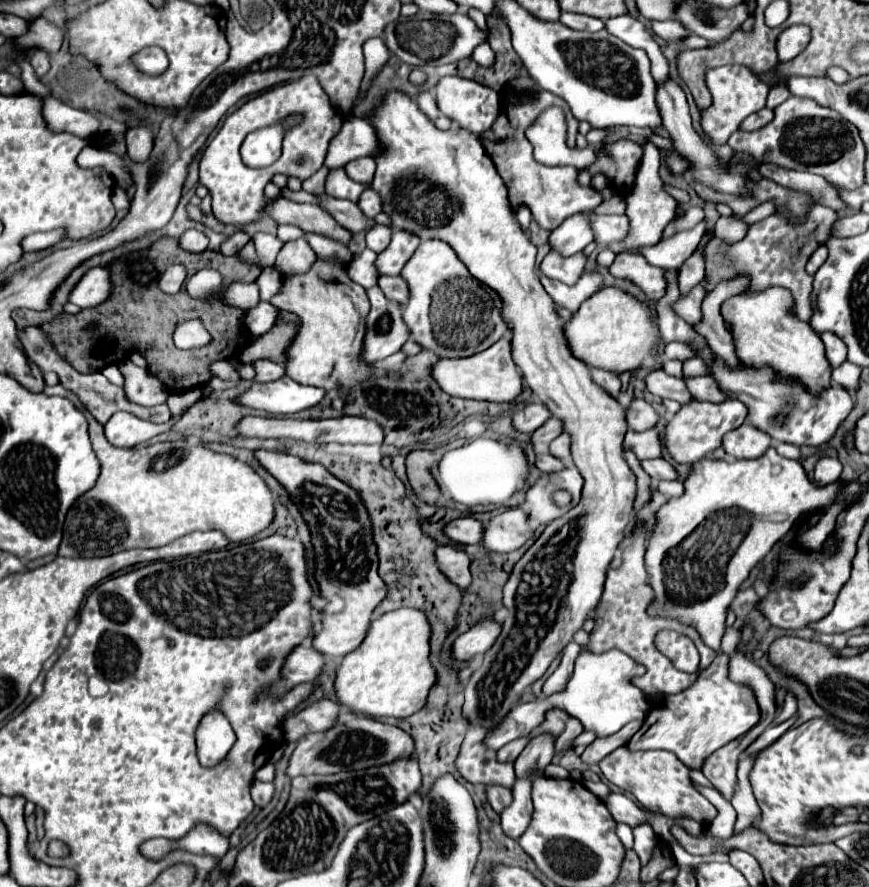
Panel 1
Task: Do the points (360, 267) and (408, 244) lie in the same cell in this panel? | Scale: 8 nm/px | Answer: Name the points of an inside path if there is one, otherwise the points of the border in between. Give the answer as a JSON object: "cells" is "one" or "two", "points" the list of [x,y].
{"cells":"two","points":[[377,254],[374,265],[380,277]]}

